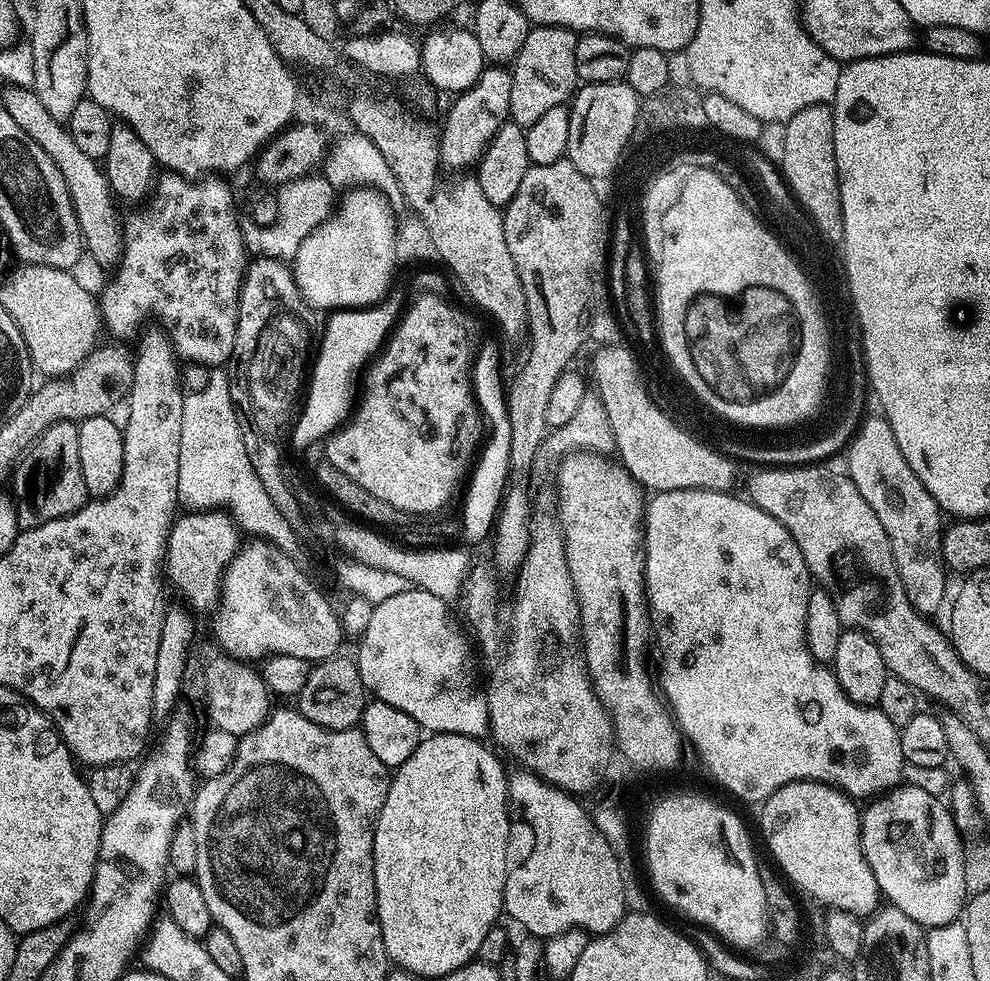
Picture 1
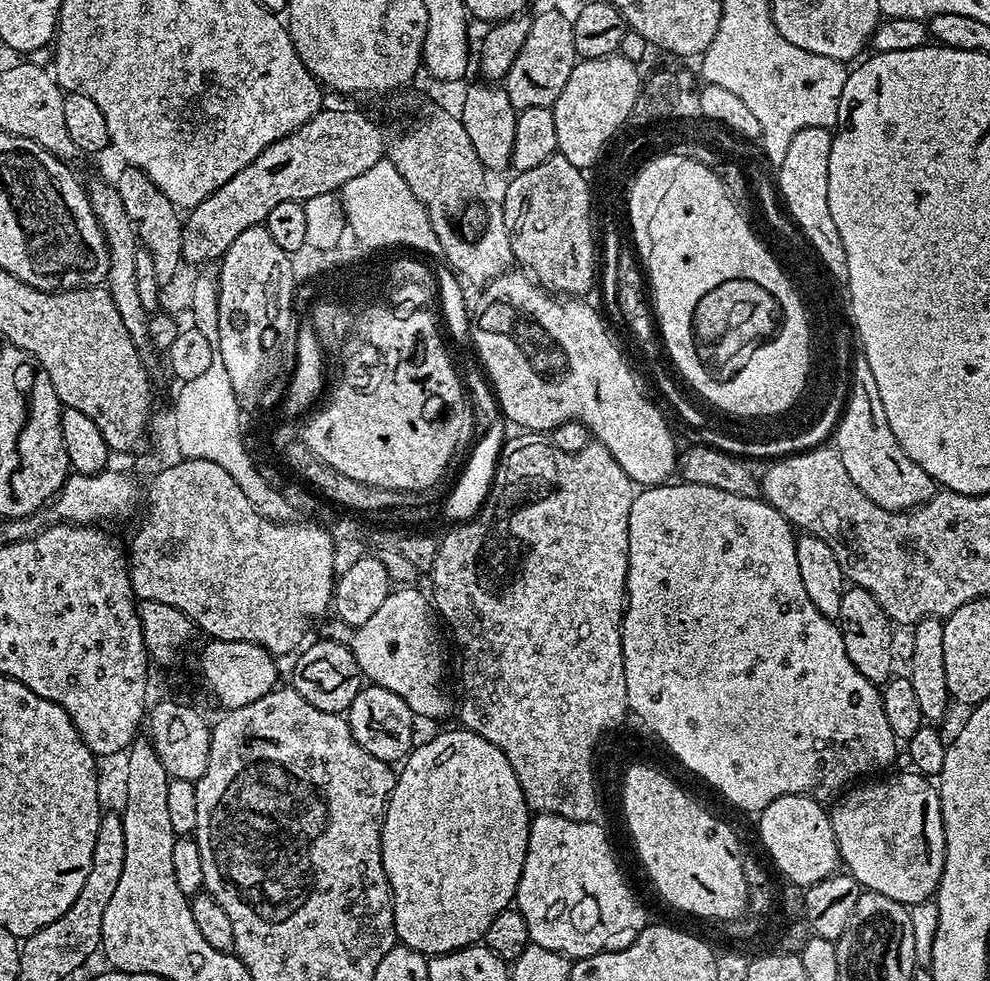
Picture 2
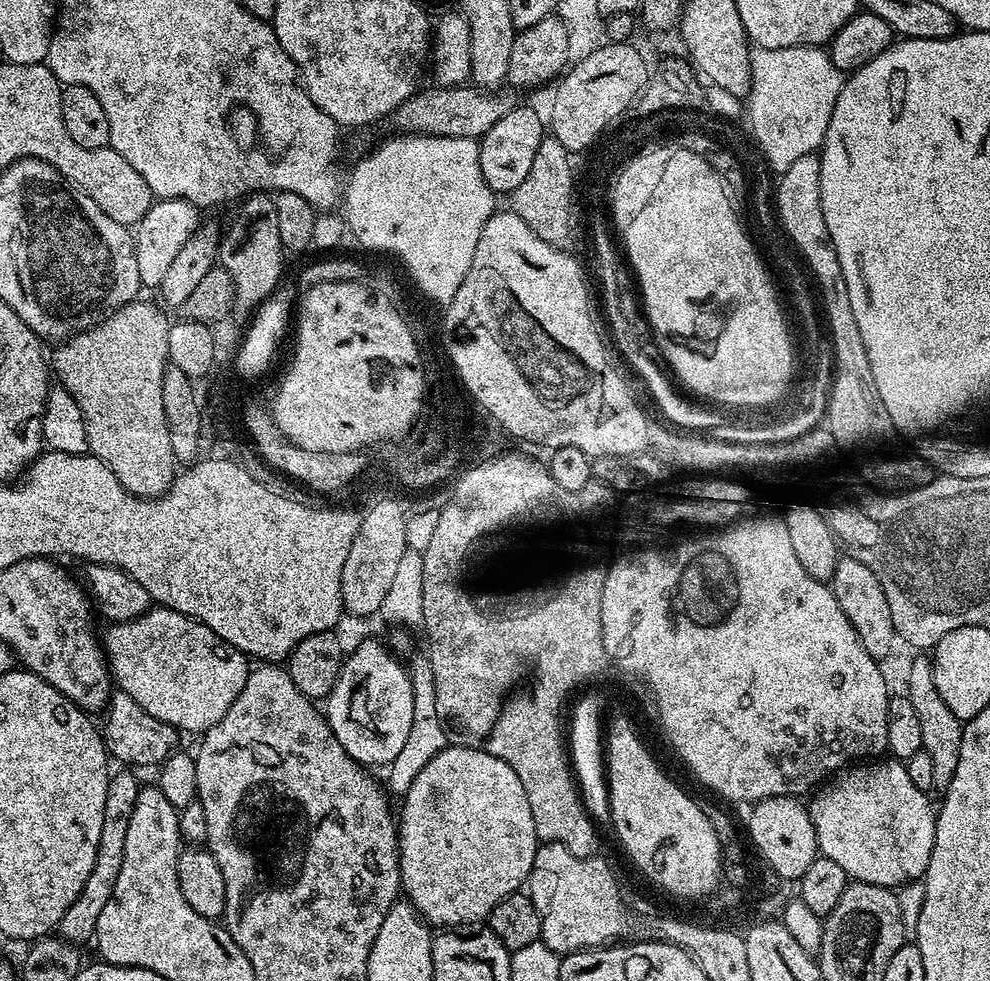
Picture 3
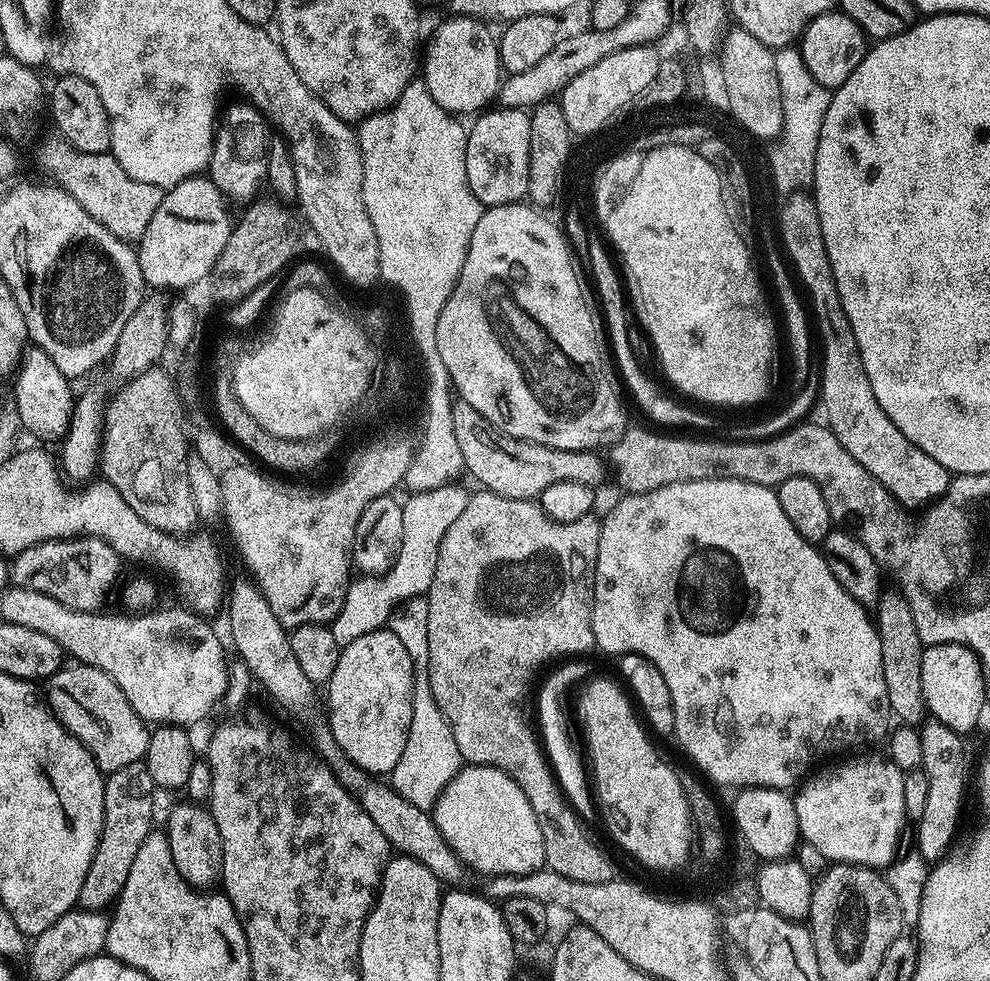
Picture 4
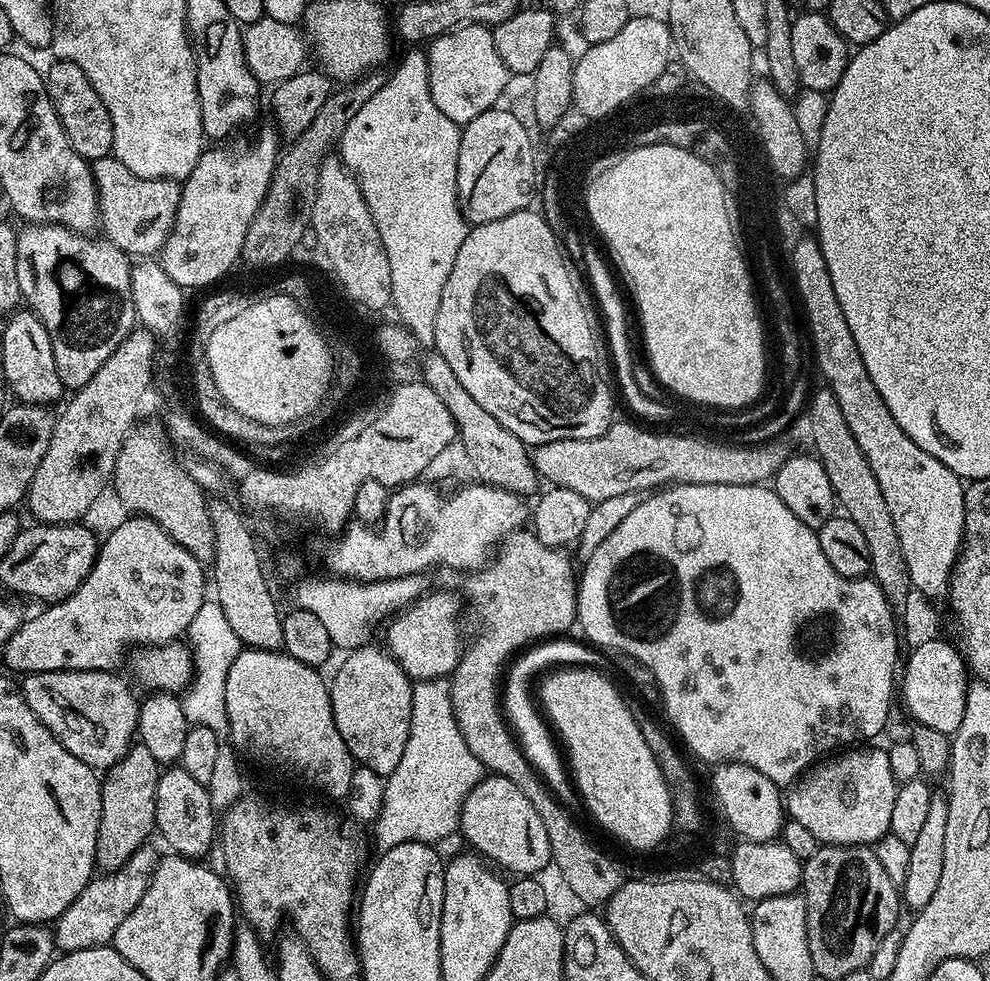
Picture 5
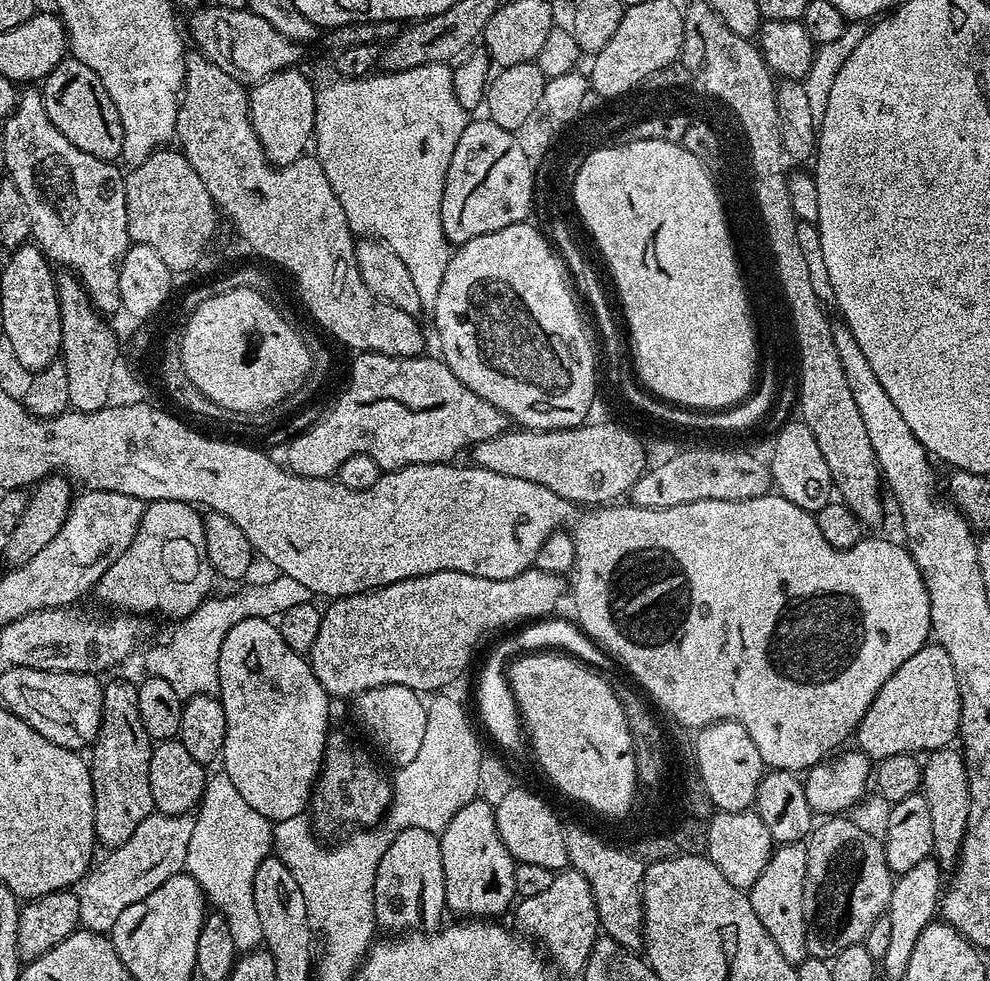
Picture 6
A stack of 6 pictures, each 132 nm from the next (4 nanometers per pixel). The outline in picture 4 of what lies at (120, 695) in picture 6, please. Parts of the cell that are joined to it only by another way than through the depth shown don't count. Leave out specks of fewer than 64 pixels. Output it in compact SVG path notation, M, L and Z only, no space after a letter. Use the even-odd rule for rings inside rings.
M144 763L122 766L122 770L107 773L104 781L104 817L102 830L98 838L98 846L94 850L94 858L90 858L90 870L86 870L86 879L82 881L82 890L78 901L81 909L90 912L104 912L111 909L120 896L122 886L126 886L126 878L130 874L130 866L134 863L134 854L138 854L138 846L146 840L146 834L154 831L152 824L152 792L157 791L156 783L150 778L150 770Z

